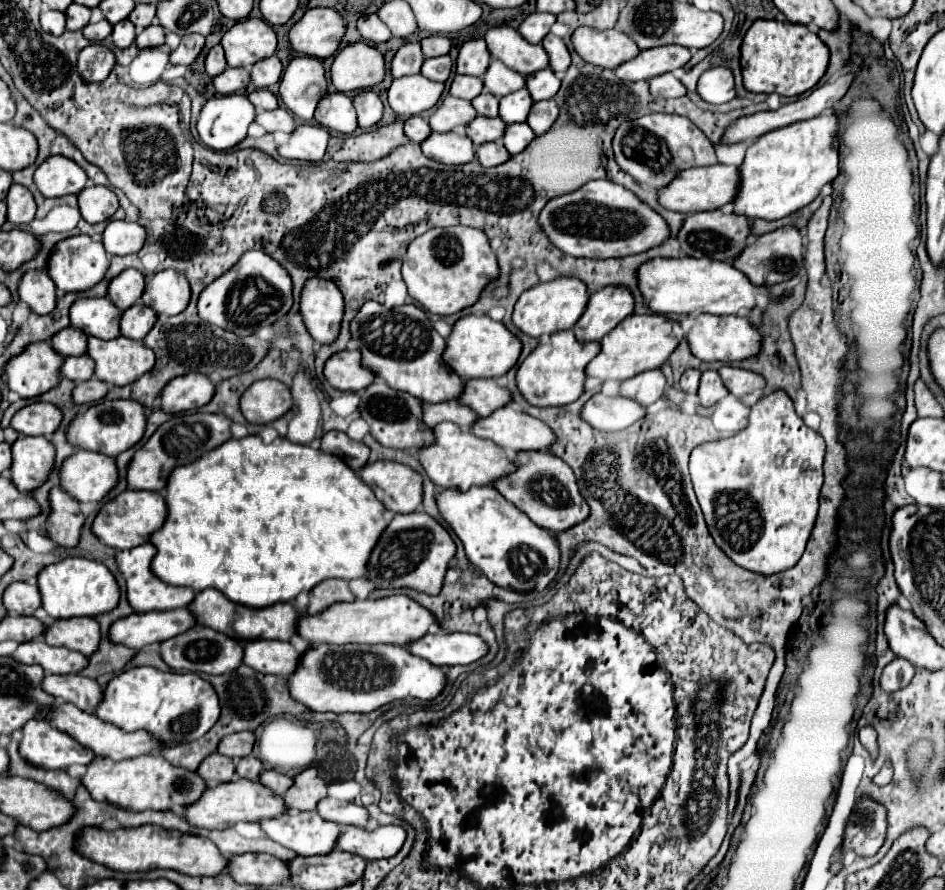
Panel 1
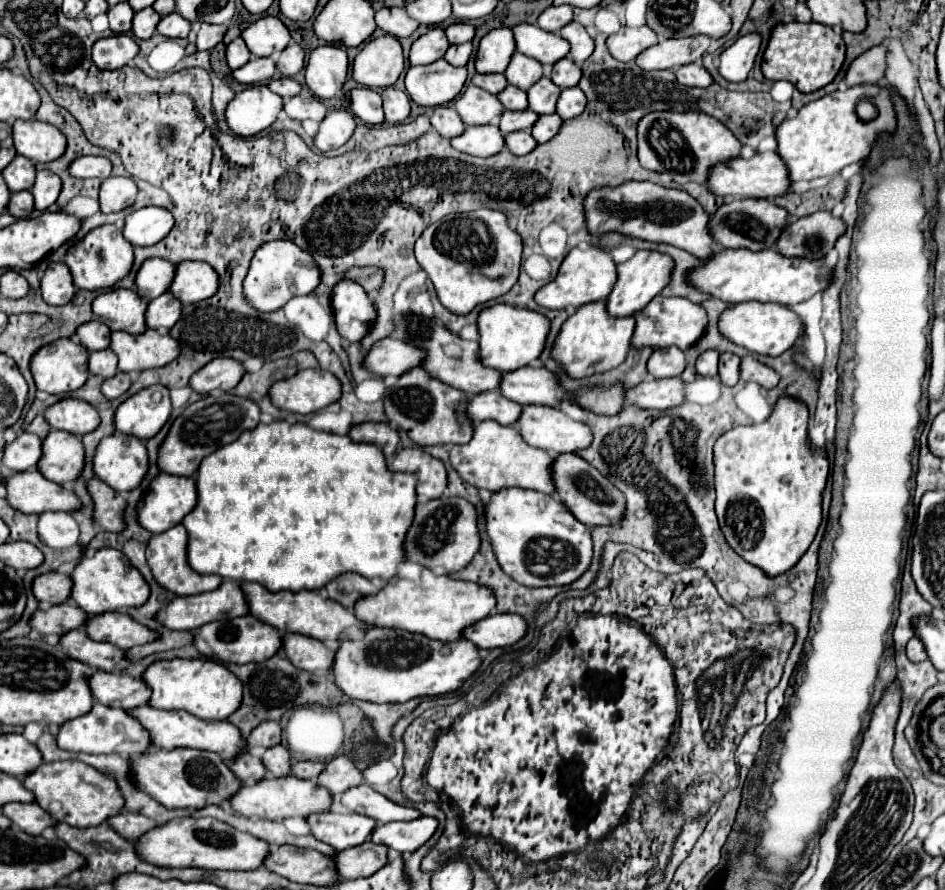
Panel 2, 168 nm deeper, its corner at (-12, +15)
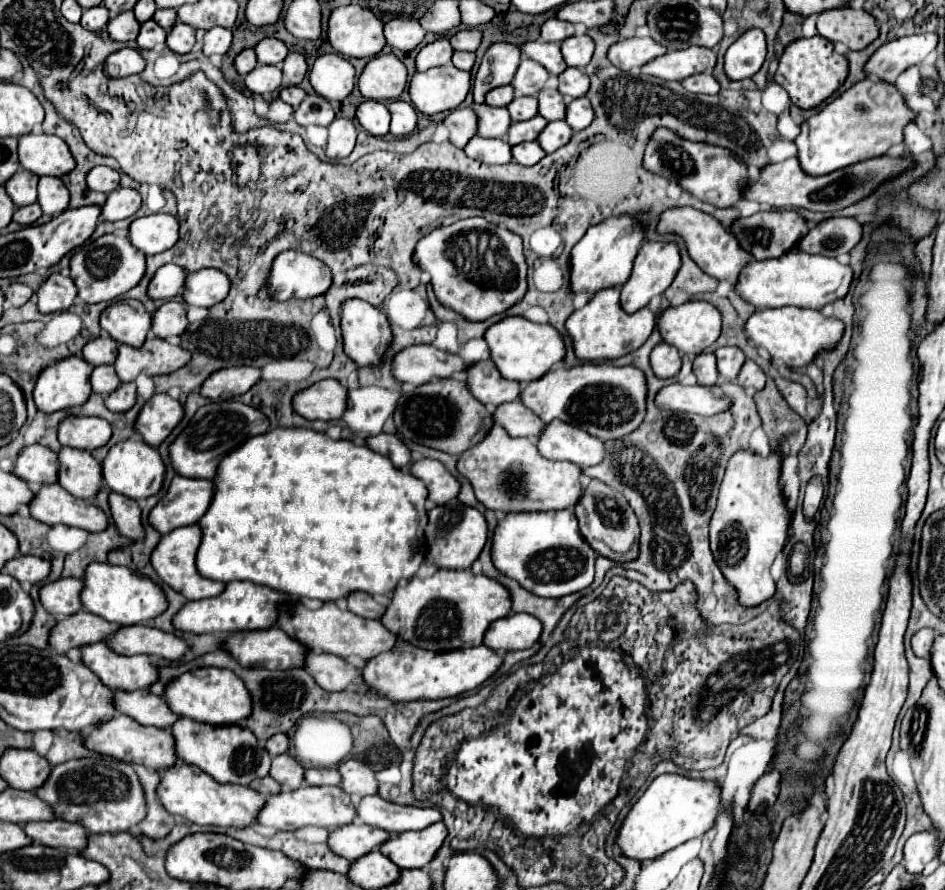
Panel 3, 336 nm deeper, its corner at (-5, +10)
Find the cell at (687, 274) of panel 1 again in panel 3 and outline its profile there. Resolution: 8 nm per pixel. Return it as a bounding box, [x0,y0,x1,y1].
[735,249,853,309]

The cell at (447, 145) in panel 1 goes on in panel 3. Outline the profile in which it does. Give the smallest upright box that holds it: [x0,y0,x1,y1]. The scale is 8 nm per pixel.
[463,135,511,165]

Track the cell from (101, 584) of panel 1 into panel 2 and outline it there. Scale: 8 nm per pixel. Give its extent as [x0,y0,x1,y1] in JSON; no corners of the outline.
[72,548,150,616]

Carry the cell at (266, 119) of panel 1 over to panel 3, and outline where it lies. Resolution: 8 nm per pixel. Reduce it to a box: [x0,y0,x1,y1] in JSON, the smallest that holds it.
[293,95,335,127]

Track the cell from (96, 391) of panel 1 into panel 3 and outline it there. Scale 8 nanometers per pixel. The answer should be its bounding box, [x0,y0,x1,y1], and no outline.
[105,383,135,411]

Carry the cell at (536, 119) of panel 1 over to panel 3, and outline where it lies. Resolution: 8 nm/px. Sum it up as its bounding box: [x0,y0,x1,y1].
[565,97,593,131]

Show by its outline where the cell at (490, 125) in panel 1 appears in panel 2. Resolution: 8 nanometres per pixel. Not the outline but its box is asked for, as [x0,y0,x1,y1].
[500,110,538,134]

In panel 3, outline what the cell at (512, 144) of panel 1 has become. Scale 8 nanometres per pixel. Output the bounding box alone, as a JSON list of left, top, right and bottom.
[539,121,571,153]

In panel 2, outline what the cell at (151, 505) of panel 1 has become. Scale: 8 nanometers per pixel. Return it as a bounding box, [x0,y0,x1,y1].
[138,472,198,534]

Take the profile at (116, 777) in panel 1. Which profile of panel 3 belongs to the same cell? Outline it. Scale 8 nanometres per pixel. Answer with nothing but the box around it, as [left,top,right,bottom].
[157,763,265,827]

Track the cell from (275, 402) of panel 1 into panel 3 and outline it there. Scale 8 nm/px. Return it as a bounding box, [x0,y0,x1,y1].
[293,379,347,419]

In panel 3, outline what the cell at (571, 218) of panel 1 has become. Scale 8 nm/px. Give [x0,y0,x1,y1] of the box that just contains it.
[657,207,751,283]

